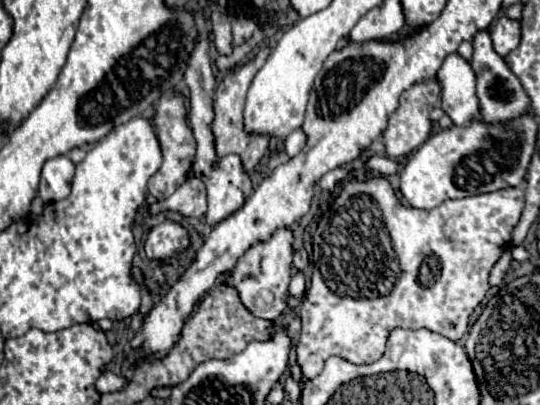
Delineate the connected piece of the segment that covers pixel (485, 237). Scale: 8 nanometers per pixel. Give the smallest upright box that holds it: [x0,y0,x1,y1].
[295,176,523,380]

